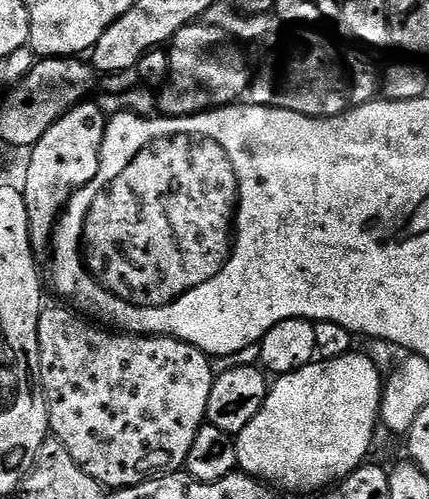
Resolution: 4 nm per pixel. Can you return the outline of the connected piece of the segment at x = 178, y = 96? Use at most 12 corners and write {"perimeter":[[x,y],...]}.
{"perimeter":[[181,28],[158,91],[169,118],[244,97],[249,70],[221,28]]}

